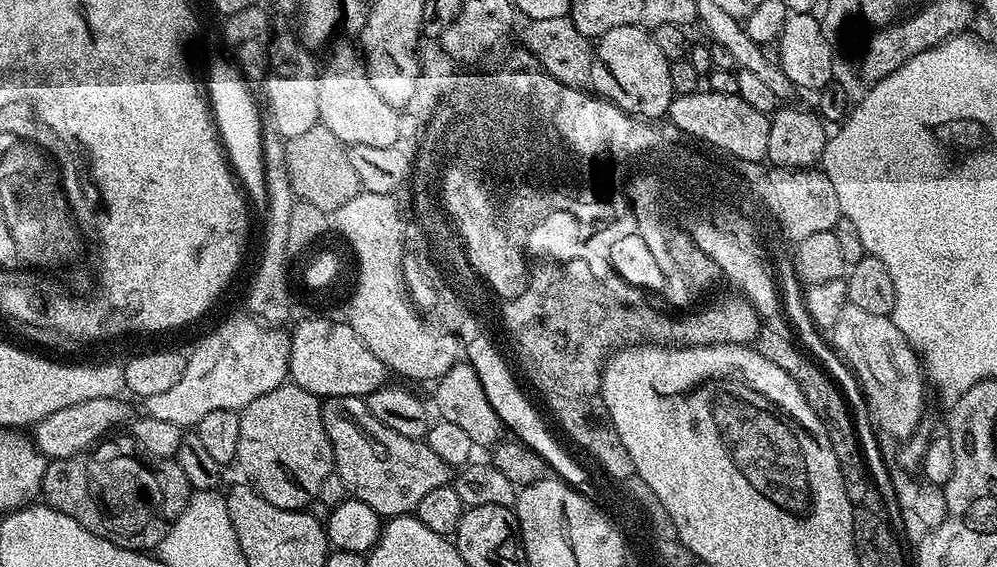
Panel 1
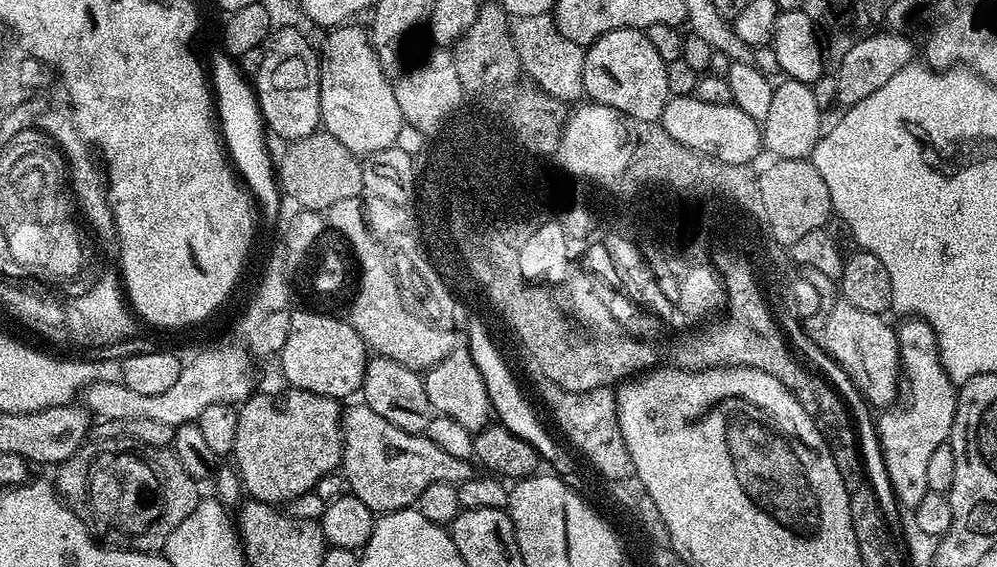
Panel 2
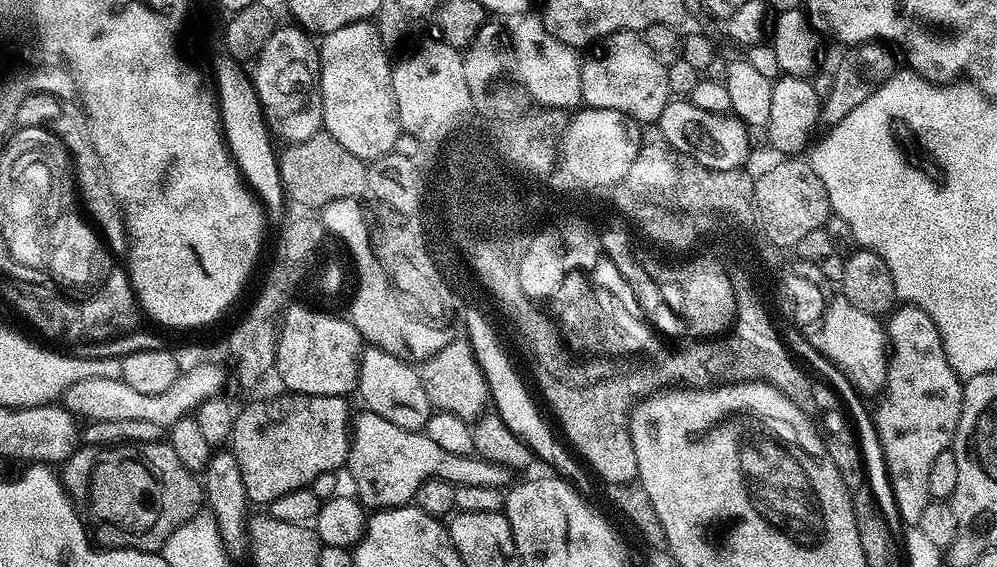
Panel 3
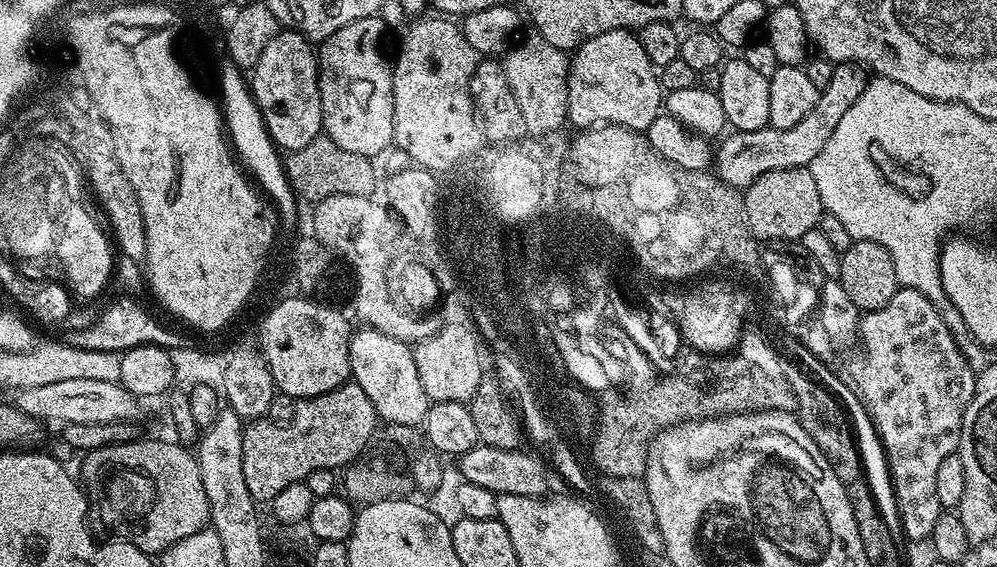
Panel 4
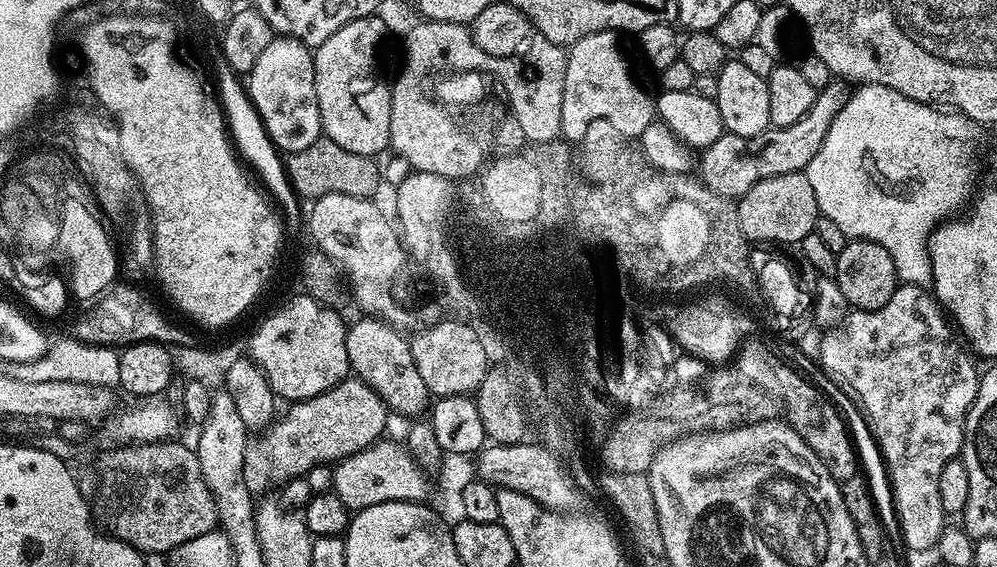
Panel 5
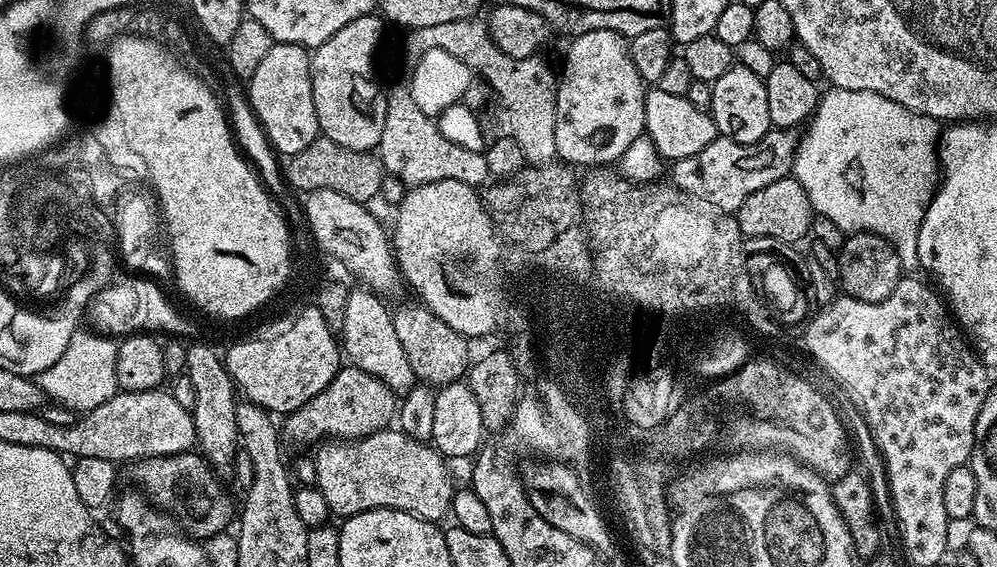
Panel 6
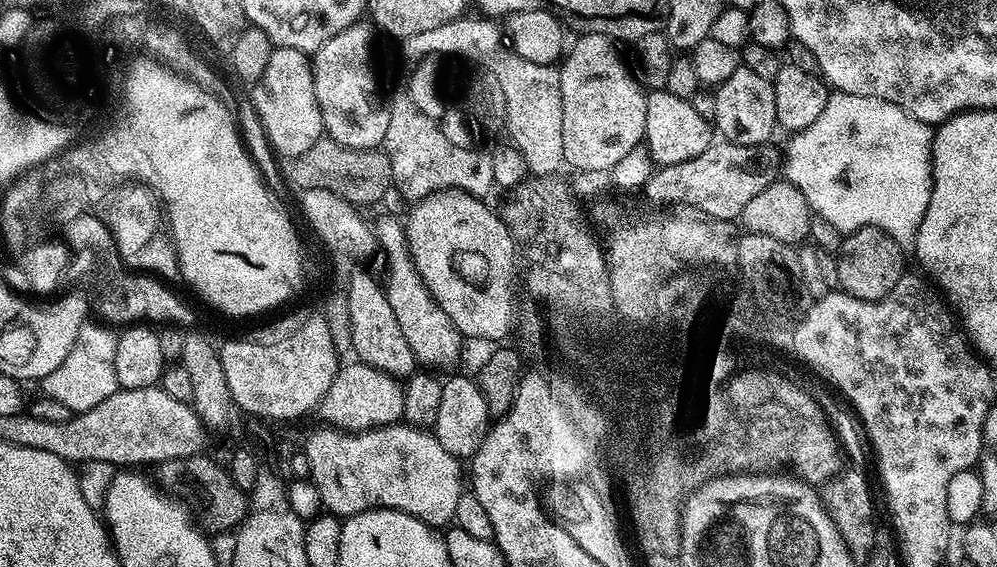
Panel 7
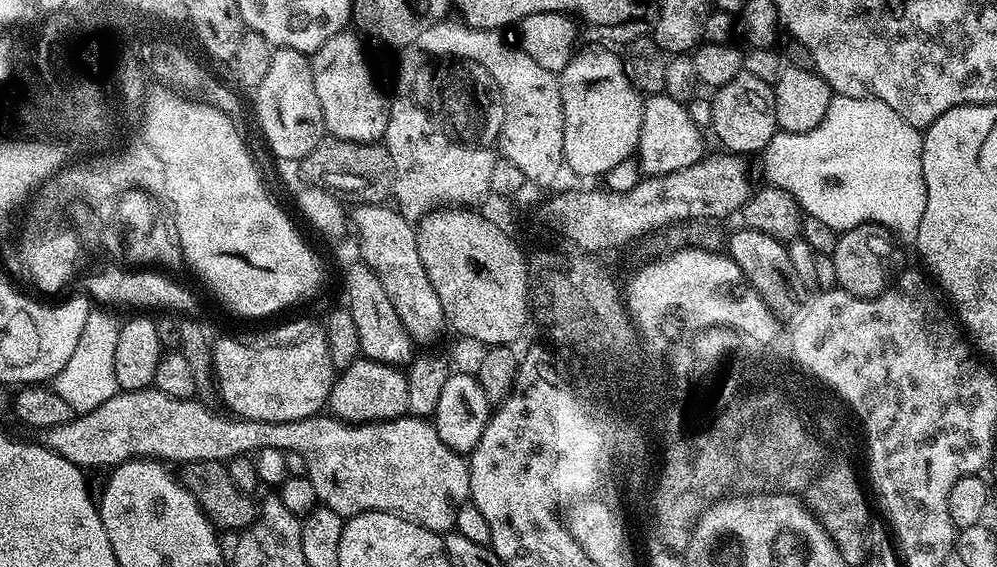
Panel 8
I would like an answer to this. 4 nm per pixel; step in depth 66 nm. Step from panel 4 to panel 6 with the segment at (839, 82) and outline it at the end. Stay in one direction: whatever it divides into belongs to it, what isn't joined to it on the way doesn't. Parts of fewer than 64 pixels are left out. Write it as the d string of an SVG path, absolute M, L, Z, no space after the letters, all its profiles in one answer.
M776 128L758 138L758 142L749 144L734 142L730 138L717 135L716 139L710 142L710 146L698 150L698 154L677 160L671 165L671 187L701 205L709 204L709 209L735 214L742 202L750 198L750 194L791 173L798 143L796 134L791 128Z

